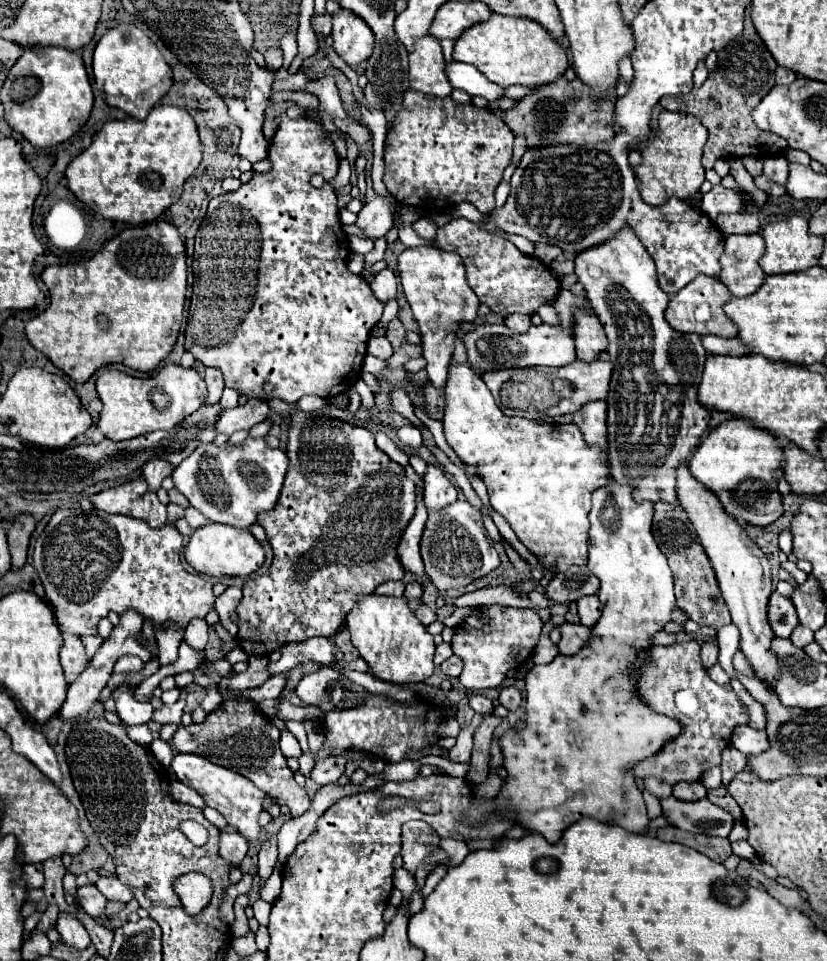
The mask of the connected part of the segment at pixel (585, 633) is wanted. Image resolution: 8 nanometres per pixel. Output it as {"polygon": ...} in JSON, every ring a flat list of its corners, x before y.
{"polygon":[[563,623,561,625,561,641,559,641,559,653,563,655,575,655,575,651,583,649,591,641,591,629,575,623]]}

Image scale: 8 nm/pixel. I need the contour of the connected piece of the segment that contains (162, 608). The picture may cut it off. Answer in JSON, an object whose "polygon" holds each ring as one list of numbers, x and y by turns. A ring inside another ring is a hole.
{"polygon":[[57,509,35,543,33,561,45,585,47,599,55,605,59,629,75,635,97,635,97,621,107,617,109,611,123,613,127,609,135,609,153,623,159,645,159,665,174,663,183,640,182,633,191,619,204,619,209,611,215,609,213,583,205,577,195,577,195,573,187,573,181,565,179,549,183,549,183,541,185,537,175,529,175,525,169,523,165,523,165,527,153,529,141,519,111,515,99,509],[166,622,175,623,177,629,161,629]]}

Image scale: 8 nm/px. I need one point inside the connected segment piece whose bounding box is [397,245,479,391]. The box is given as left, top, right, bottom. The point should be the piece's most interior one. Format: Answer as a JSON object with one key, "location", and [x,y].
{"location":[434,281]}

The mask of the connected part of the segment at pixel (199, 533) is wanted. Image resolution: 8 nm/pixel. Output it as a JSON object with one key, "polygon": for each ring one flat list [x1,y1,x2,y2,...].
{"polygon":[[207,523,205,527,195,529,193,535,189,537,185,545,185,559,197,573,221,579,221,577,237,577,237,575,245,577,255,573,263,565,265,553,261,543,249,531,241,531,219,523]]}

